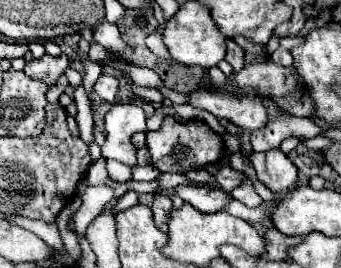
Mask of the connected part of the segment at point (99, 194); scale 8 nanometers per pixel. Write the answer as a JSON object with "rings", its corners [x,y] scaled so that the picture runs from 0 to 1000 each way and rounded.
{"rings":[[[258,694],[246,716],[235,716],[240,769],[217,799],[217,866],[229,881],[252,873],[258,836],[305,784],[317,754],[328,754],[328,701],[323,694]]]}

